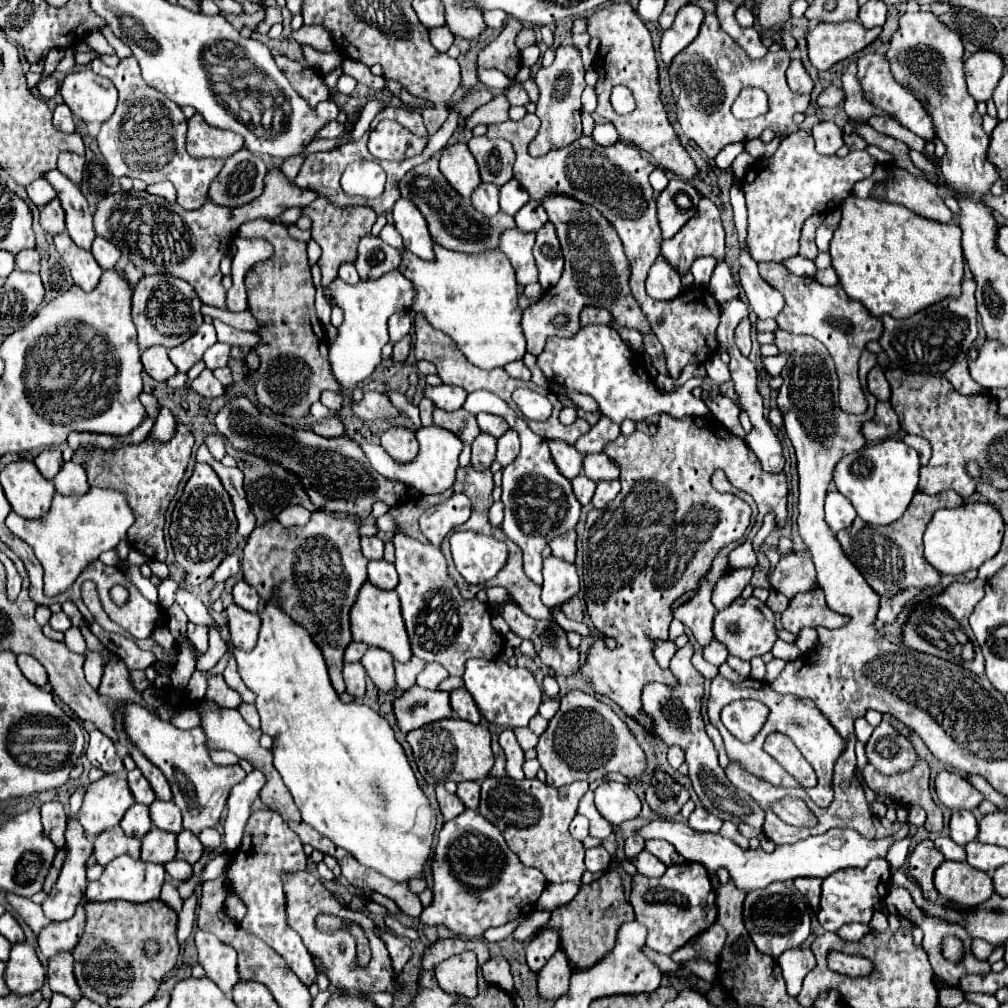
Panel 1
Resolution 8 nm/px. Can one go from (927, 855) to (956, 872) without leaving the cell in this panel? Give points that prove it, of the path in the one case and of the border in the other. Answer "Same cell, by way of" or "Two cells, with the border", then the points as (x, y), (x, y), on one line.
Two cells, with the border (940, 899), (933, 878), (936, 869), (946, 860)

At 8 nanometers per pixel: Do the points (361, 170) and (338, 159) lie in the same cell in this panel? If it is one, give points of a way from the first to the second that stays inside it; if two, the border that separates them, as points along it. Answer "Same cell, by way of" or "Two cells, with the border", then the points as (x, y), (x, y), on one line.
Two cells, with the border (361, 198), (360, 196), (351, 198), (342, 189), (342, 175), (347, 166), (353, 162), (374, 160)

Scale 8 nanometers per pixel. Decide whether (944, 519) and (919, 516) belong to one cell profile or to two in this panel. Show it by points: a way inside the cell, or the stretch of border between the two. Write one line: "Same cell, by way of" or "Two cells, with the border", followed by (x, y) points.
Two cells, with the border (941, 574), (924, 557), (923, 536), (928, 523), (932, 520), (936, 511), (940, 509), (955, 509), (964, 506), (965, 502)

